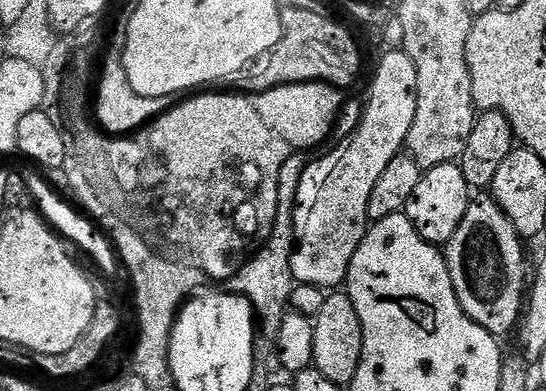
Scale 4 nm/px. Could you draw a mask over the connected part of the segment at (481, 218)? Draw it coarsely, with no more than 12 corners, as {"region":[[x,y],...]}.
{"region":[[472,199],[446,245],[463,313],[496,338],[525,311],[524,241]]}

